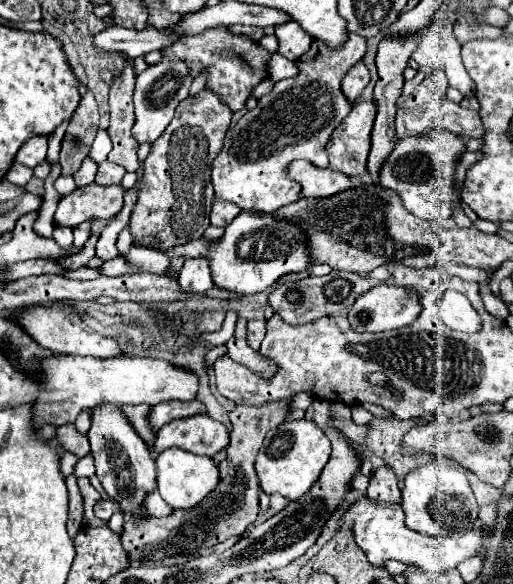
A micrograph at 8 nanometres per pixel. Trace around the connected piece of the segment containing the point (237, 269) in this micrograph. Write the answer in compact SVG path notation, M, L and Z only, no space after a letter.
M242 211L226 227L224 235L216 241L208 241L202 237L202 239L188 241L184 245L176 245L170 249L162 249L162 247L150 247L150 249L166 253L170 261L178 257L182 257L184 261L194 259L194 257L208 259L216 287L234 291L240 295L260 293L266 287L270 287L278 277L286 273L304 271L310 263L306 255L306 239L298 227L282 219L274 219L270 215L264 215L264 217L250 215L250 211Z

